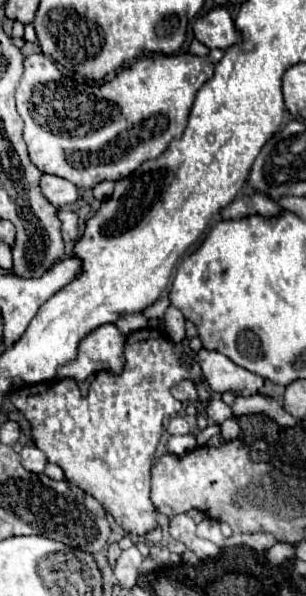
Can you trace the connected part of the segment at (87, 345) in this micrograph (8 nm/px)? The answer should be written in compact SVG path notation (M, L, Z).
M102 325L94 329L94 333L82 339L76 361L58 369L58 379L72 377L76 381L84 381L98 371L118 375L124 367L124 343L126 335L120 333L116 325Z

